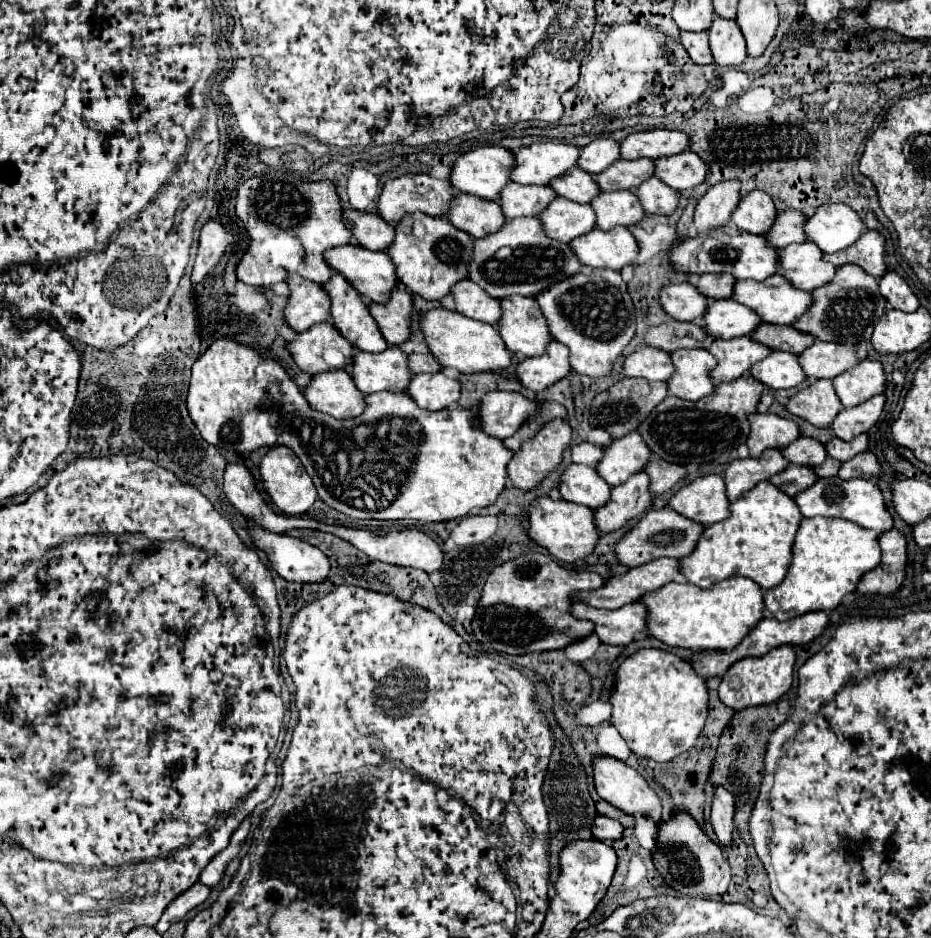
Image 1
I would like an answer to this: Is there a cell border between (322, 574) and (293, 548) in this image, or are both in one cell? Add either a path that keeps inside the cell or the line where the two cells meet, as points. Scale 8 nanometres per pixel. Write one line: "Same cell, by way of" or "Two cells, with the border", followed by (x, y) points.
Same cell, by way of (320, 570), (304, 561)

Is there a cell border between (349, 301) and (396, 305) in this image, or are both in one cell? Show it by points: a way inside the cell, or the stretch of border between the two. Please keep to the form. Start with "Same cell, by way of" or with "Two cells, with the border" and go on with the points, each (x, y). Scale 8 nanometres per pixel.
Two cells, with the border (368, 303), (368, 311), (374, 318), (374, 321), (376, 321), (380, 333), (382, 333), (390, 347)

